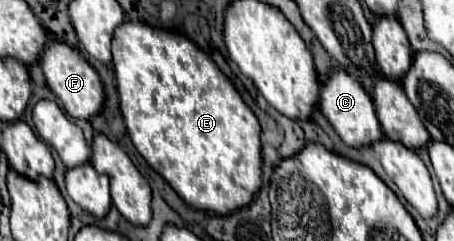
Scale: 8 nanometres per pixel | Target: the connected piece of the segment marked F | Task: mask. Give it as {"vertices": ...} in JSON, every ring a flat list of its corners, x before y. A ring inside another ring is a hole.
{"vertices":[[59,40,49,42,45,46,41,58,39,58,39,64,41,64,41,70,45,74,49,90,61,100,63,108,67,110,67,114,71,118,85,118,87,120,87,118,91,118,93,114,97,114,101,110,103,98,105,98,101,78,89,66,89,62,85,58,81,58,79,52,73,50,69,44,63,44]]}

